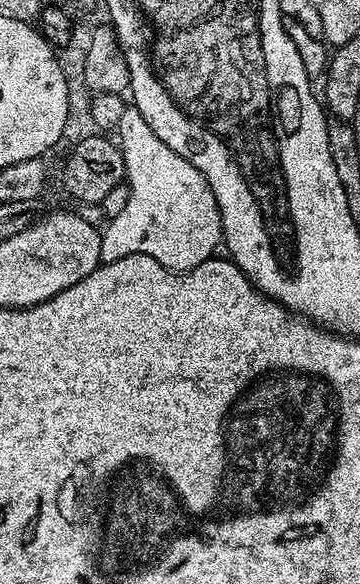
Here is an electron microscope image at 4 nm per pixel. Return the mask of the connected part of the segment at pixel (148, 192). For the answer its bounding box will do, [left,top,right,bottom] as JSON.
[102,105,223,273]

